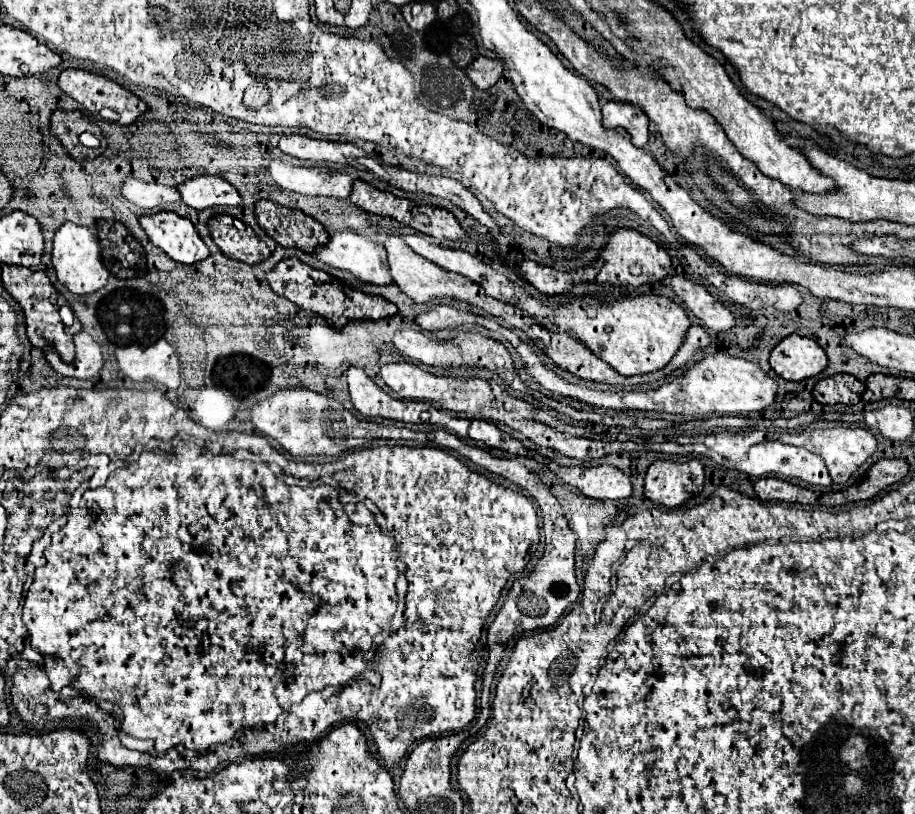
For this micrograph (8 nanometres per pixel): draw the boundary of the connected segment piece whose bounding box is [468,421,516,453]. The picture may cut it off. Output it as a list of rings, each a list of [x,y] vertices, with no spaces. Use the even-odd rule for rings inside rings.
[[[472,421],[468,437],[472,441],[484,443],[486,447],[494,447],[494,449],[502,449],[502,451],[514,451],[516,453],[516,443],[512,441],[510,435],[506,435],[504,431],[500,431],[494,423],[488,421]]]

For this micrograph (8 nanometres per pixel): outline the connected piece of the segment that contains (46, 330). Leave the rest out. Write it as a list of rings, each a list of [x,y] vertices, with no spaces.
[[[8,265],[4,267],[4,279],[2,279],[6,291],[20,303],[20,307],[24,309],[24,317],[26,317],[26,333],[28,339],[34,347],[38,349],[46,349],[46,347],[54,347],[58,351],[58,355],[70,363],[74,361],[74,341],[72,337],[76,333],[80,333],[82,325],[80,321],[74,321],[72,327],[66,327],[60,319],[58,309],[62,305],[66,305],[66,297],[62,293],[56,291],[56,287],[50,283],[50,279],[46,277],[44,271],[36,271],[32,273],[30,269],[24,267],[16,267],[16,265]]]

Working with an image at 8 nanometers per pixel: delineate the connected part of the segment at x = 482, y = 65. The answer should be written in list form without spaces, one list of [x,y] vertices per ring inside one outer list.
[[[478,57],[468,69],[466,75],[468,79],[474,83],[474,87],[478,89],[488,89],[492,87],[500,75],[502,75],[504,65],[500,65],[496,59],[486,59],[486,57]]]

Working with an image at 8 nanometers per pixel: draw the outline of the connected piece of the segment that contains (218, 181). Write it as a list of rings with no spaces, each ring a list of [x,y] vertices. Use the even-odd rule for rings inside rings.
[[[208,175],[194,177],[178,185],[178,191],[182,195],[182,201],[198,211],[208,207],[218,207],[218,205],[230,205],[230,207],[244,205],[238,191],[222,177],[208,177]]]

